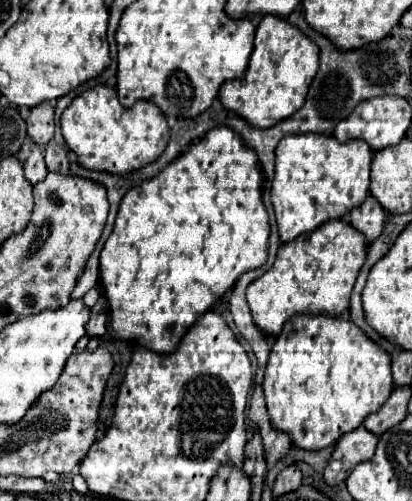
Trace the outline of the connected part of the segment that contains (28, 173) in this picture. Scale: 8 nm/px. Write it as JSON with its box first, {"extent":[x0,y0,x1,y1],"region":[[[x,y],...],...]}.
{"extent":[17,138,47,184],"region":[[[27,138],[23,142],[21,150],[17,152],[17,158],[21,160],[23,170],[25,170],[25,178],[31,184],[37,184],[37,182],[41,182],[41,178],[45,178],[47,166],[43,160],[43,148],[39,144],[35,144],[31,138]]]}

